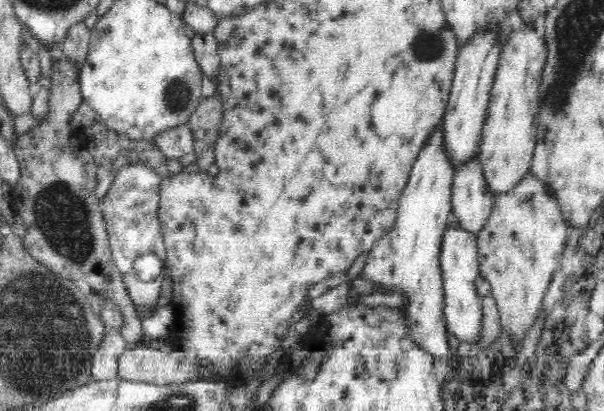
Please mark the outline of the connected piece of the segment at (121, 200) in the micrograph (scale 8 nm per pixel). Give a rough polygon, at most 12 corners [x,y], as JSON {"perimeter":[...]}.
{"perimeter":[[140,163],[119,167],[101,207],[127,293],[149,314],[162,272],[142,282],[140,255],[165,261],[158,216],[163,176]]}

